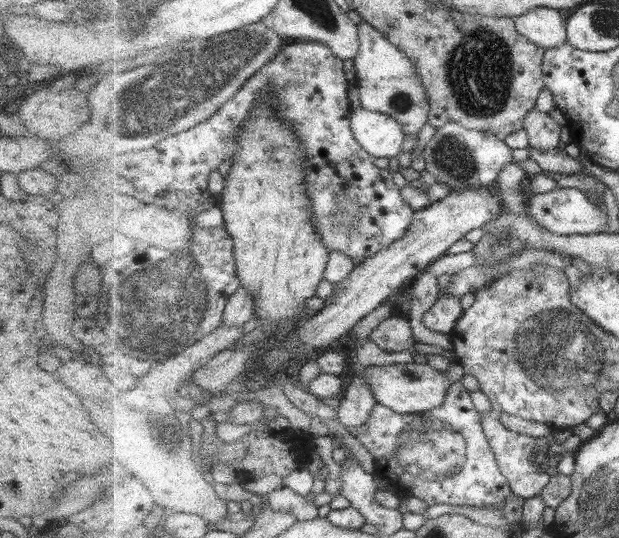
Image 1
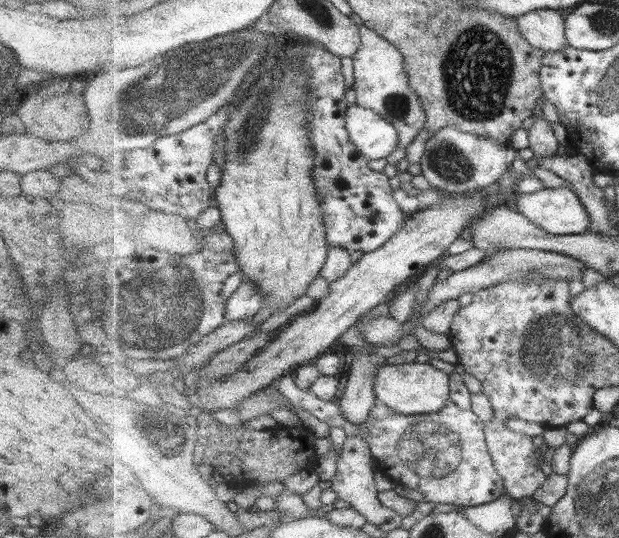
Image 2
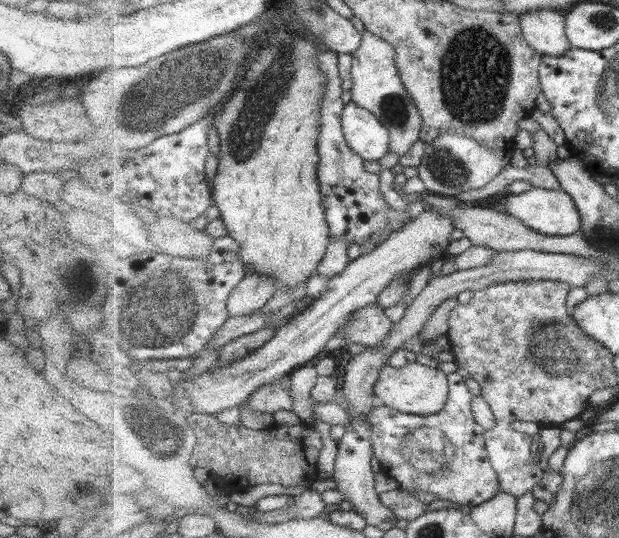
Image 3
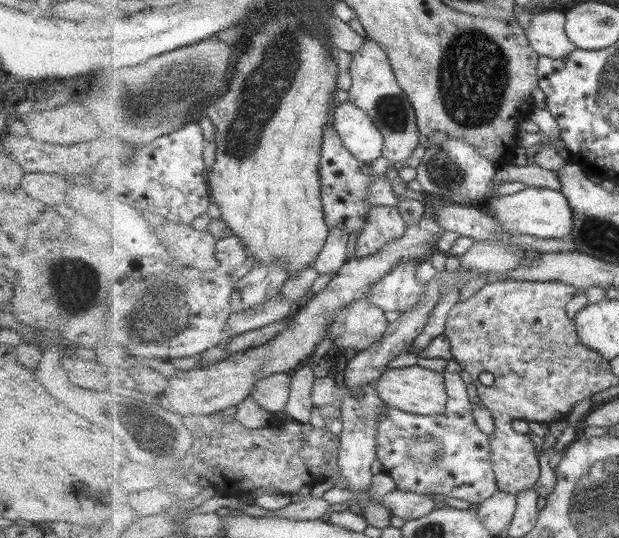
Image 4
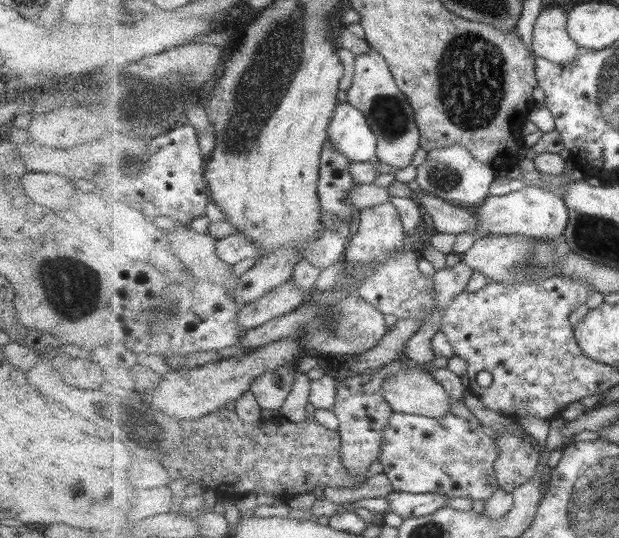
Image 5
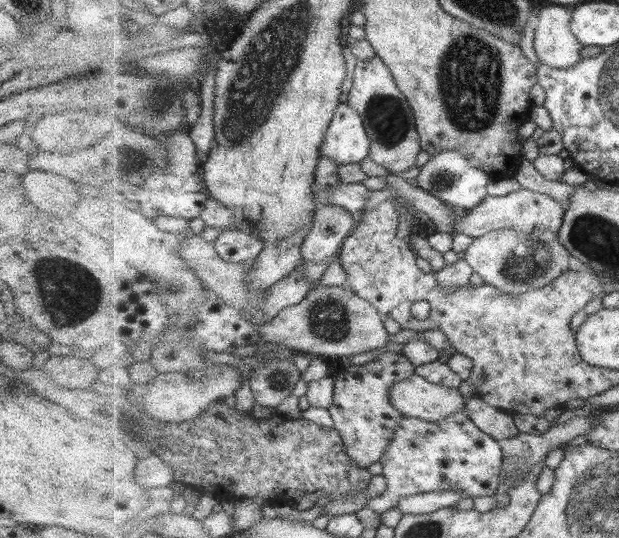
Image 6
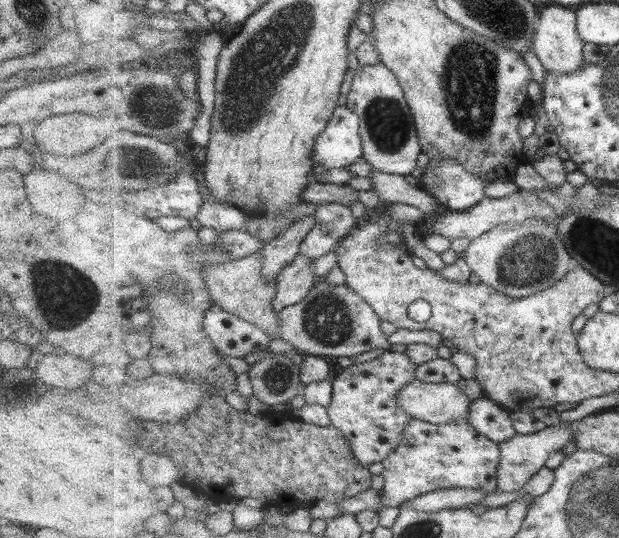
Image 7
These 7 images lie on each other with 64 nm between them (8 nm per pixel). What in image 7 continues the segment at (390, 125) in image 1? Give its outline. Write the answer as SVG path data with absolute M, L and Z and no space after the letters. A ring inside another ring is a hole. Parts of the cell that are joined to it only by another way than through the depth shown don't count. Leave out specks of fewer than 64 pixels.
M337 107L333 113L327 128L319 136L316 136L315 146L312 150L311 160L315 167L324 166L327 170L351 166L363 156L363 145L360 137L360 116L352 109Z

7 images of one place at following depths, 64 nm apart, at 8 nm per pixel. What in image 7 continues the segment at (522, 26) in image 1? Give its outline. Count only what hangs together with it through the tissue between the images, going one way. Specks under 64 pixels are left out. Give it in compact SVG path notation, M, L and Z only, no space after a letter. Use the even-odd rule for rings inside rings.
M553 5L540 14L533 52L546 70L557 74L571 74L588 64L584 56L584 38L578 31L578 16L575 8Z

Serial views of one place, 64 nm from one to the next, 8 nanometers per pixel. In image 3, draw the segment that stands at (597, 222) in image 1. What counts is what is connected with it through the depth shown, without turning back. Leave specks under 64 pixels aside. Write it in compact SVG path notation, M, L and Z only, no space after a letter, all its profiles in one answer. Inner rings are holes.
M538 187L529 189L528 192L522 192L516 195L506 194L502 201L504 212L523 225L529 226L529 229L547 236L570 236L581 230L581 215L577 211L577 205L573 197L562 188L558 190L548 190Z

